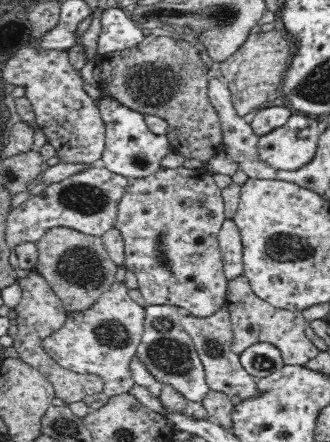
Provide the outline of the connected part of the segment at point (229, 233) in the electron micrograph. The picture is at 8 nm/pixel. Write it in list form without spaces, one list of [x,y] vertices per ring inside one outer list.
[[[225,219],[219,232],[218,244],[223,256],[223,271],[226,278],[232,280],[242,276],[242,237],[233,219]]]

